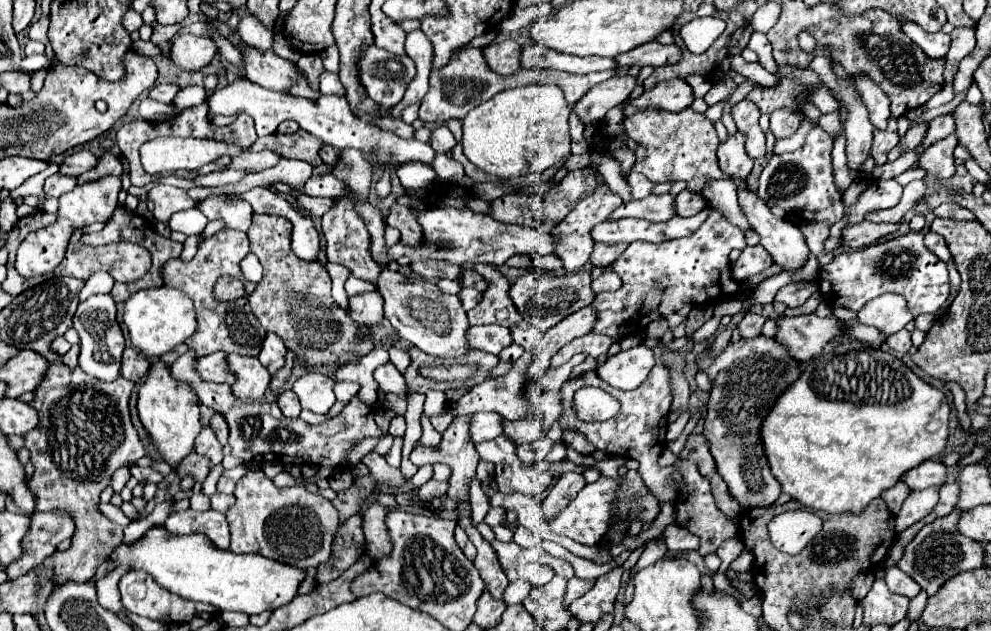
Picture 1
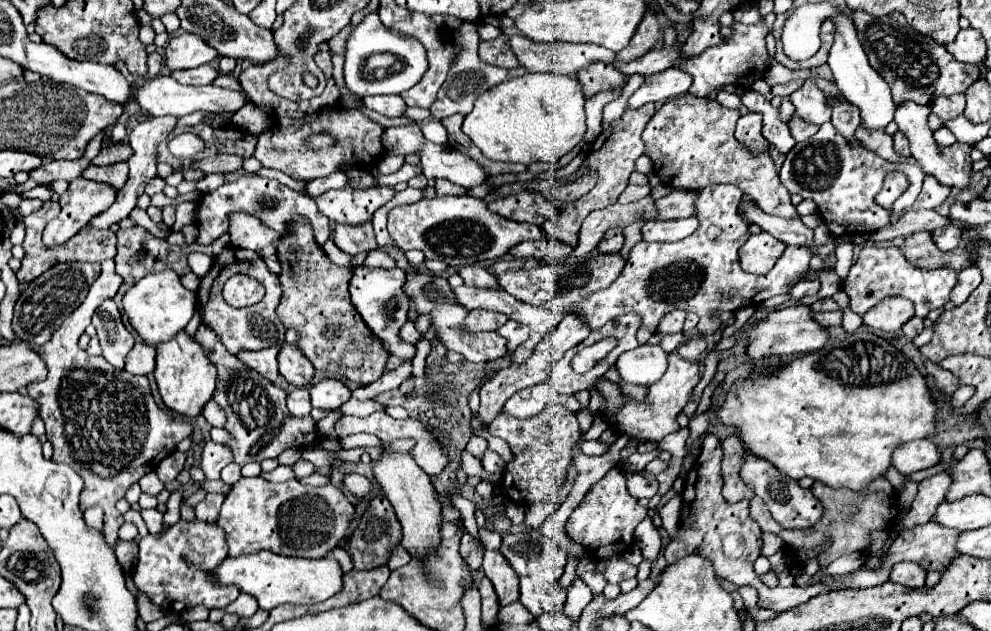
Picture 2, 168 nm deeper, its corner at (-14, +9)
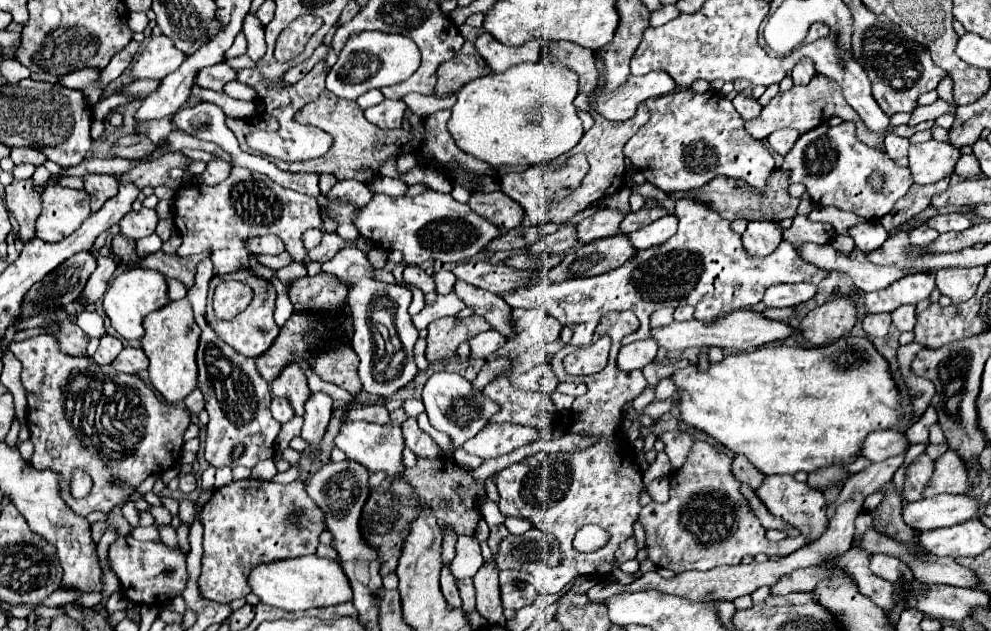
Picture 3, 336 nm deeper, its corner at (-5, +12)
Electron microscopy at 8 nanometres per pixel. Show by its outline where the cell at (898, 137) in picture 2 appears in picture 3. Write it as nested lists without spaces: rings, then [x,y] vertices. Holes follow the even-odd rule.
[[[896,134],[886,136],[886,154],[898,164],[908,166],[908,138],[900,138]]]

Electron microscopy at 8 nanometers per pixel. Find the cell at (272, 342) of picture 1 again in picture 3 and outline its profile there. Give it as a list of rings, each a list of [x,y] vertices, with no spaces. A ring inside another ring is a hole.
[[[290,362],[286,364],[286,368],[282,368],[278,378],[272,382],[272,392],[276,396],[288,398],[296,414],[304,414],[304,402],[310,396],[310,388],[298,364]]]

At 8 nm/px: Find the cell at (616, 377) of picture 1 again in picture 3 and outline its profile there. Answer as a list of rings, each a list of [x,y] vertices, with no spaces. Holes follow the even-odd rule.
[[[654,338],[638,340],[628,346],[622,346],[618,360],[616,360],[618,370],[622,370],[622,372],[642,370],[646,364],[650,364],[656,358],[656,352],[658,352],[658,344],[654,342]]]

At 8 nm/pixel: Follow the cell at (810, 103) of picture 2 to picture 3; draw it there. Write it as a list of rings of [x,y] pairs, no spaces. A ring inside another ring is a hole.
[[[804,60],[804,62],[798,62],[798,66],[794,66],[792,80],[794,80],[794,84],[808,84],[814,74],[816,74],[814,64],[810,60]]]

